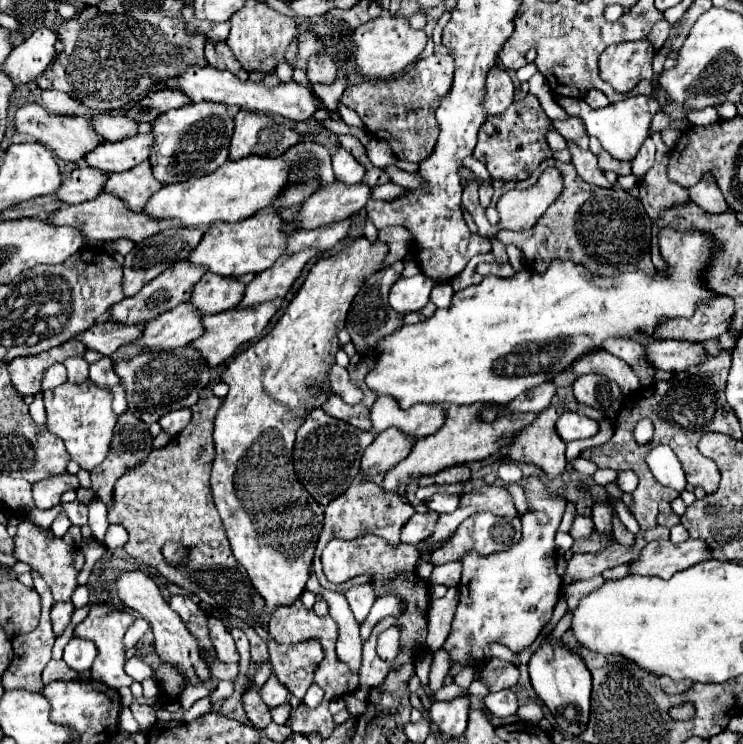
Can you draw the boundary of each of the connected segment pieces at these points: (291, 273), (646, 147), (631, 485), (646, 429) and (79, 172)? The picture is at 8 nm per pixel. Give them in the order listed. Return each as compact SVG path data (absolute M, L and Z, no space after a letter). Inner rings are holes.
M304 250L294 256L280 256L272 268L254 276L254 280L246 286L242 302L236 308L256 308L262 302L284 298L306 262L316 254L318 250Z
M646 138L640 152L632 160L632 174L642 176L652 168L652 164L654 164L654 142L652 142L652 138Z
M631 470L618 472L616 478L616 483L620 491L629 494L634 492L638 485L638 481L637 475Z
M650 420L638 422L638 426L636 426L636 430L634 430L634 438L636 438L636 442L640 442L640 444L650 442L650 440L652 440L652 422L650 422Z
M76 168L72 170L56 190L56 196L62 204L80 204L84 200L96 198L106 182L106 174L96 168Z

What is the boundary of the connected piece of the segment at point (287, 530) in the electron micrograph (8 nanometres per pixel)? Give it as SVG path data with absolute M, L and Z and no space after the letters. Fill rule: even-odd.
M362 236L352 240L340 254L318 260L310 268L304 284L294 294L274 328L264 338L240 352L222 374L222 380L230 386L230 392L224 398L224 406L218 410L214 422L216 458L212 462L210 488L232 544L232 552L246 568L252 586L256 592L260 592L268 610L294 604L306 590L314 550L324 528L324 506L318 504L302 484L298 484L292 468L296 430L306 412L320 408L326 402L330 392L328 370L334 364L334 354L340 346L338 326L344 326L352 298L358 294L366 278L382 268L386 254L388 244L380 240L370 242L366 236Z

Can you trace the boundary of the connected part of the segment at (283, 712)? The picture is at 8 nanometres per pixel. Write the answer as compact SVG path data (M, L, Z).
M286 702L286 704L282 704L282 706L276 706L276 708L272 708L270 712L272 712L272 720L274 720L276 724L284 724L284 722L288 720L290 712L292 712L292 706Z

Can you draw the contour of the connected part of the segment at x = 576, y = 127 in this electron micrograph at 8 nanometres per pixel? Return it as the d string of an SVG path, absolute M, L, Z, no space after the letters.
M568 116L566 120L554 120L554 128L566 140L574 140L580 148L588 148L588 134L584 130L584 122L580 120L580 116Z

